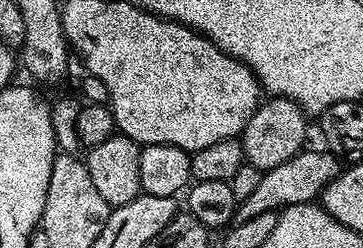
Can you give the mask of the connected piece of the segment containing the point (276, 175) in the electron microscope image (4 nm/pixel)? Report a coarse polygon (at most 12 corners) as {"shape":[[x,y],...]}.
{"shape":[[325,149],[262,172],[233,222],[313,204],[338,175]]}

